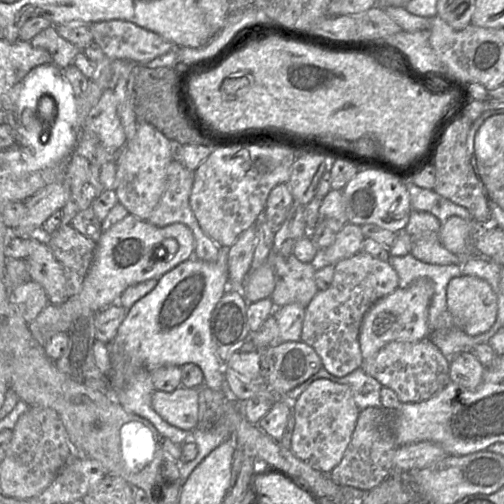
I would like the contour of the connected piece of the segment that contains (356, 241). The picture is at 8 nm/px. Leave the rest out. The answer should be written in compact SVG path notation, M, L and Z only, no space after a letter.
M346 223L331 245L319 248L316 262L312 262L312 264L316 269L320 266L335 265L337 262L363 251L363 240L361 226Z

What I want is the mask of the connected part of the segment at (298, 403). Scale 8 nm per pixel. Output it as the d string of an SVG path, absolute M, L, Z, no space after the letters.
M325 379L312 382L292 401L294 428L290 451L301 461L331 473L343 458L356 428L359 412L350 386Z

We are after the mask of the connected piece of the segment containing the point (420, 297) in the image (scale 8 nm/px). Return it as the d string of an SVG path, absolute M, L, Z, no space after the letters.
M419 278L407 287L398 287L377 300L365 313L359 330L359 345L363 359L374 356L389 342L417 342L429 334L428 309L433 296L433 284L428 278Z

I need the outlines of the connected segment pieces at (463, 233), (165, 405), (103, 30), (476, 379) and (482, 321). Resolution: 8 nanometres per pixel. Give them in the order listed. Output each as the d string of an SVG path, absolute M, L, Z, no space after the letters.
M452 216L442 222L439 238L443 246L453 254L465 254L471 249L473 221Z
M178 387L173 391L155 390L152 407L167 423L183 430L194 430L199 424L199 387Z
M124 20L95 22L89 29L95 43L111 60L130 60L146 65L178 46L155 32Z
M471 352L448 359L448 381L452 380L468 389L475 389L483 378L484 366Z
M461 275L448 283L446 309L452 315L454 328L476 336L486 332L495 323L498 296L487 281Z

